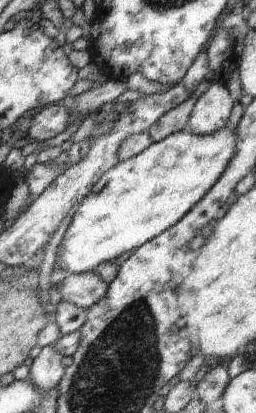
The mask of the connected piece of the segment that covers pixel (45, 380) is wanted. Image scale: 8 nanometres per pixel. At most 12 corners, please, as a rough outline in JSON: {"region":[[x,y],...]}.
{"region":[[56,341],[41,348],[27,376],[42,394],[65,373]]}

